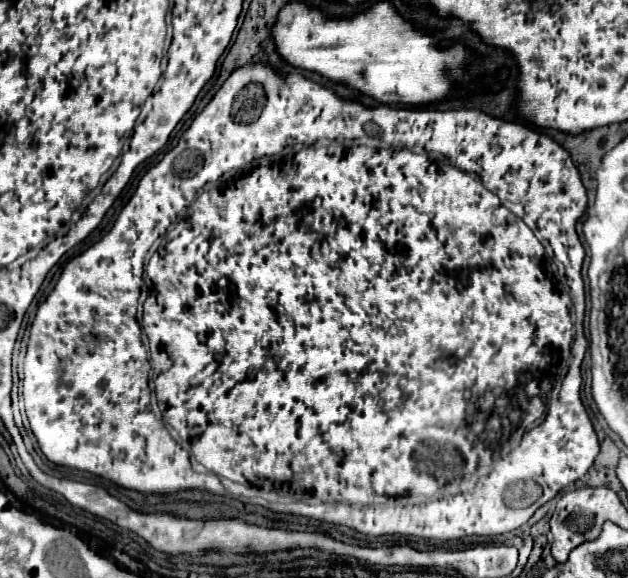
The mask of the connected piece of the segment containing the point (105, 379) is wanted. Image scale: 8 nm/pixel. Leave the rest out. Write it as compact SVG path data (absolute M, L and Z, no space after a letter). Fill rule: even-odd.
M250 61L248 65L236 69L224 81L224 85L212 97L212 101L204 107L204 111L186 129L186 133L182 135L180 143L172 151L168 151L164 155L164 159L158 165L154 165L140 179L136 193L130 197L128 205L122 209L122 213L116 219L114 227L100 239L100 243L92 245L88 251L84 251L80 257L72 259L64 267L64 271L62 271L62 275L60 275L54 291L40 305L40 309L38 309L38 313L34 317L34 323L30 327L30 339L28 339L26 359L24 359L24 379L22 383L22 398L24 407L26 407L26 417L30 421L30 429L32 429L34 437L38 439L40 451L46 455L48 461L52 461L56 465L62 465L62 467L70 467L70 469L78 469L78 471L88 471L92 475L98 475L98 477L104 477L104 479L112 481L118 487L132 489L132 491L138 491L138 493L144 493L144 495L170 495L170 493L198 489L198 491L206 491L210 495L229 496L244 503L266 507L266 509L270 509L274 513L290 513L290 515L310 517L310 519L316 519L316 521L322 521L322 523L346 525L350 529L356 529L358 533L372 535L372 537L380 537L380 535L414 535L414 537L424 537L424 539L450 541L450 539L460 539L460 537L468 537L468 535L494 537L494 535L510 533L510 531L518 529L520 525L524 525L534 515L534 511L538 507L542 507L544 503L548 503L550 499L554 499L558 495L558 491L562 491L564 487L568 487L574 481L582 479L586 475L586 471L592 467L592 463L598 457L598 453L600 453L598 435L596 435L596 431L592 427L592 421L590 421L590 417L588 417L588 413L584 409L584 403L580 399L580 387L582 387L580 365L582 365L584 353L588 349L588 341L586 341L586 335L584 335L586 291L584 291L584 279L582 279L582 263L584 263L586 251L584 251L584 247L582 247L582 243L580 243L580 239L576 235L576 223L586 213L586 209L588 209L588 195L586 195L586 189L582 185L582 179L580 179L580 173L578 173L576 165L572 163L572 159L564 151L564 147L558 145L554 139L550 139L546 133L532 131L532 129L528 129L528 127L524 127L520 123L502 121L502 119L490 117L490 115L486 115L482 111L476 111L476 109L464 109L464 111L462 109L460 111L448 109L448 111L438 111L438 109L396 109L396 107L388 107L388 105L380 105L380 107L370 109L370 107L364 107L358 101L340 99L336 95L336 91L332 91L332 89L328 89L324 85L318 85L318 83L314 83L314 81L310 81L310 79L298 75L298 73L280 75L266 61ZM526 215L532 215L532 221L538 225L538 229L544 229L544 237L550 241L556 259L564 263L570 291L568 291L566 285L560 283L558 275L552 269L548 269L546 249L536 239L534 231L524 223L522 217ZM160 235L162 235L162 243L156 249L156 253L152 255L150 263L146 265L146 277L150 281L148 297L146 297L146 301L140 301L144 309L144 323L146 323L146 337L148 337L148 343L150 343L149 348L149 346L142 345L142 330L138 321L136 321L136 307L138 307L140 287L142 287L144 257L146 257L150 245ZM84 335L104 335L104 337L108 337L108 341L106 343L84 343L84 341L80 341ZM558 377L565 377L562 382L562 389L560 389L558 405L550 407L548 413L546 413L546 403L550 401L550 393L552 393L554 381ZM544 413L546 413L546 423L542 423L542 427L534 427L534 431L528 429L524 433L524 437L518 443L514 443L514 447L510 447L510 449L506 447L506 445L510 445L510 435L514 435L518 431L518 427L532 425L534 419L538 419L538 415L544 415ZM472 477L476 477L474 479L476 483L474 483L474 489L472 489L470 495L466 495L466 493L464 495L446 495L444 493L450 483L458 485L460 481L468 481Z

